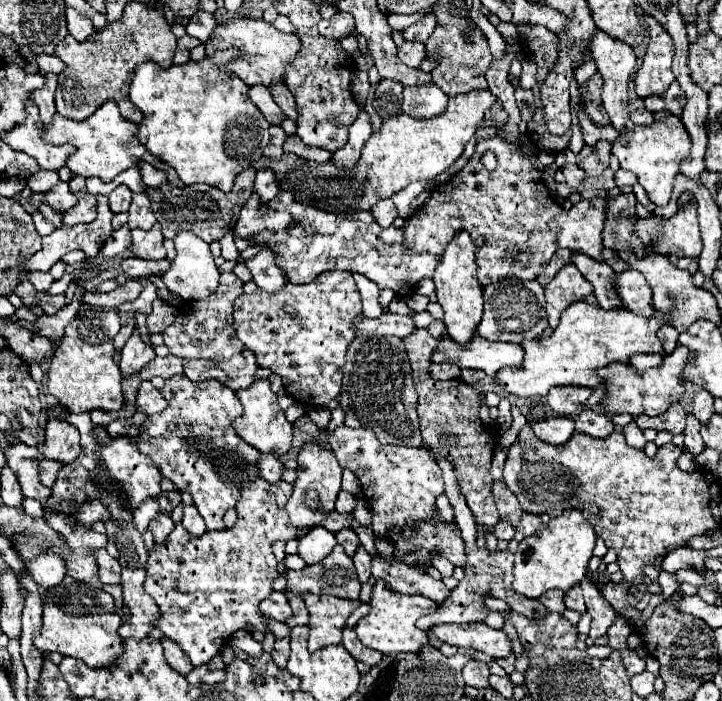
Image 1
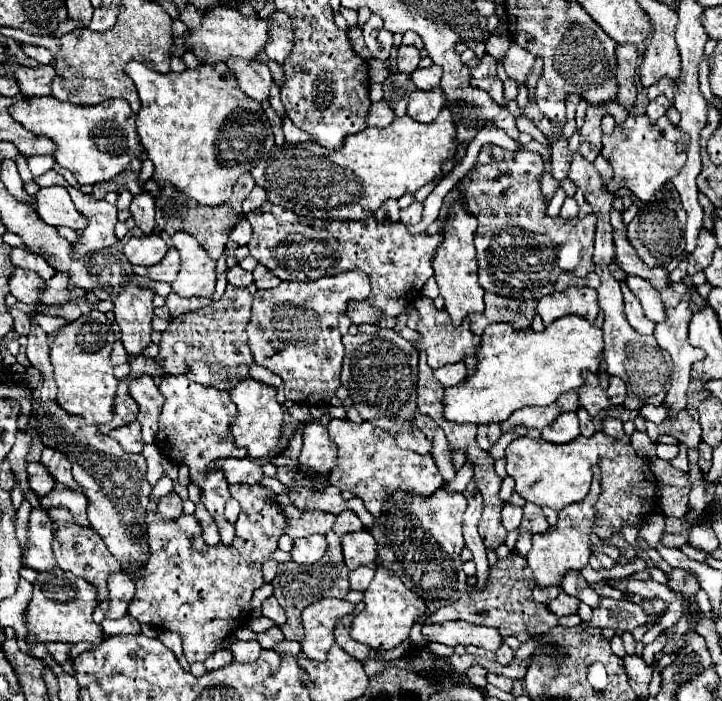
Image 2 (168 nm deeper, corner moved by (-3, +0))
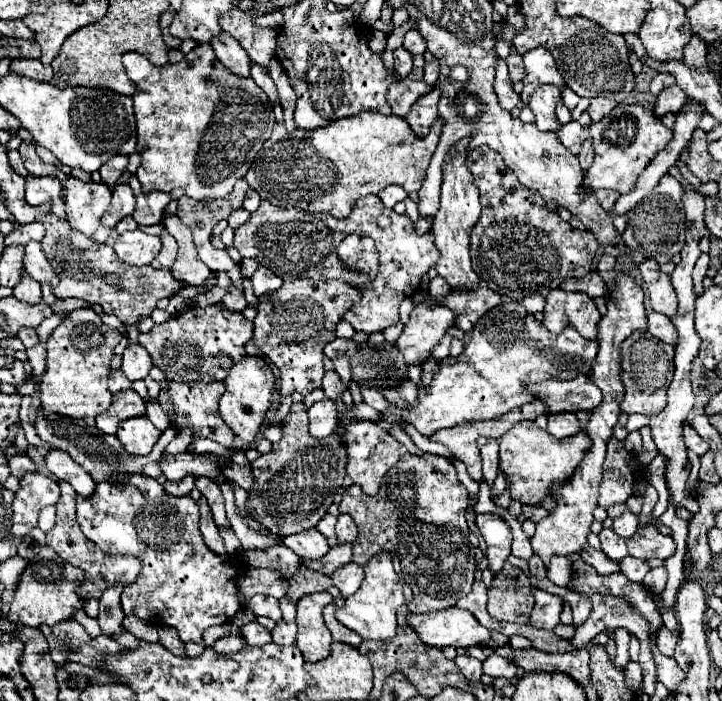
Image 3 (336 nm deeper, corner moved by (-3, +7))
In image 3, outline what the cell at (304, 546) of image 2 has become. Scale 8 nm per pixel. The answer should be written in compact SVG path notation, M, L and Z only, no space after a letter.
M306 529L306 531L294 533L290 537L284 537L282 543L302 559L320 559L330 551L324 535L318 529Z

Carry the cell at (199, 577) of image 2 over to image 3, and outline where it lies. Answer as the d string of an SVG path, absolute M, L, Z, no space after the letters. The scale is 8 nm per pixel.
M130 475L130 487L112 487L100 483L92 497L76 497L76 517L82 533L94 541L104 553L136 557L142 563L140 577L122 593L122 609L126 615L138 615L144 621L170 625L178 631L184 643L202 643L202 633L220 623L228 623L240 609L238 581L248 571L244 563L228 561L210 551L199 529L200 513L192 497L172 497L162 491L156 479L144 475Z

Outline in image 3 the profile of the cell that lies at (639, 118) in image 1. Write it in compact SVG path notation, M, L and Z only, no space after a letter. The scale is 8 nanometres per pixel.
M670 85L656 97L654 115L656 117L664 117L666 113L678 113L684 103L686 103L684 91L678 85Z

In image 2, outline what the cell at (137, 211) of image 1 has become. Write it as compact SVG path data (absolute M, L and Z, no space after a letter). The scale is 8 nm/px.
M146 192L134 196L130 212L132 212L132 218L136 220L136 226L144 234L152 234L152 230L156 226L156 220L154 220L154 196L146 194Z

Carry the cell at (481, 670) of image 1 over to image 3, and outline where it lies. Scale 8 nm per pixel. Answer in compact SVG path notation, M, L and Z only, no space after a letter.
M458 655L454 661L456 661L458 669L462 671L462 675L468 677L468 681L472 681L472 683L480 681L480 677L482 677L482 663L478 659L474 659L470 655Z

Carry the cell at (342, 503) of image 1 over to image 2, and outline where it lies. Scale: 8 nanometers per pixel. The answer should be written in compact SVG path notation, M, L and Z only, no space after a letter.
M344 510L344 512L336 518L332 530L334 530L336 536L344 536L344 534L350 534L350 532L360 532L360 530L364 530L364 524L358 520L358 516L356 516L354 512Z

